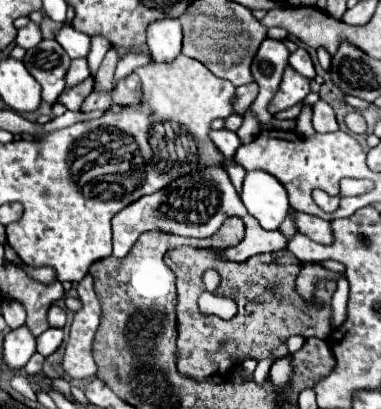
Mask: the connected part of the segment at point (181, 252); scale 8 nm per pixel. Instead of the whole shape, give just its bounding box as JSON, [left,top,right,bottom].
[166,247,336,383]

